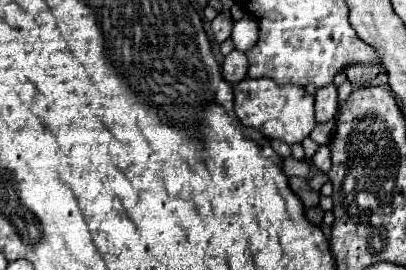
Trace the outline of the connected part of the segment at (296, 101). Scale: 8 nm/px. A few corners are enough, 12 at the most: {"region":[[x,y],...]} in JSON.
{"region":[[270,78],[234,86],[240,122],[266,138],[302,142],[314,96]]}

